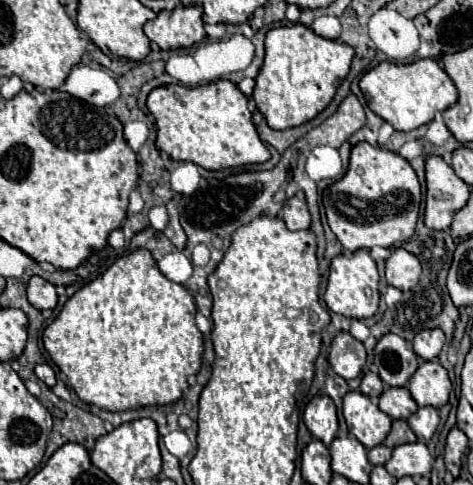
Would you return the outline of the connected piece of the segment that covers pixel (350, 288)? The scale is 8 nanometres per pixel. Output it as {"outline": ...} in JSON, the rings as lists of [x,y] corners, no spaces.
{"outline":[[[360,248],[354,254],[338,254],[332,258],[328,286],[324,292],[326,306],[346,318],[370,318],[378,310],[378,270],[370,254]]]}

